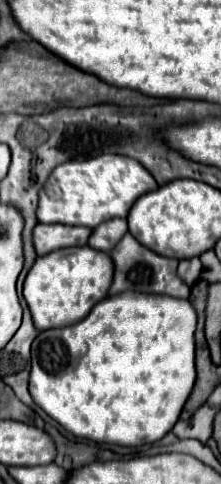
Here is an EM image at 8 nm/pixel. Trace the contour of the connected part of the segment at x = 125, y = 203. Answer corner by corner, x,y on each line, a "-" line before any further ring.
99,155
99,157
93,157
93,159
83,159
83,161
67,161
63,165
55,167
51,177
43,185
43,189
39,193
37,217
39,217
39,223
83,225
83,227
95,229
95,225
99,225
103,221
109,221
109,219
115,219
115,217
127,217
127,213
133,207
133,203
141,195
145,195
147,191
153,191
155,187
159,187
159,185
151,177
151,173
143,165
139,165
135,159
131,159
131,157

